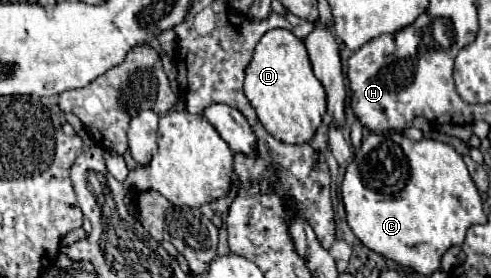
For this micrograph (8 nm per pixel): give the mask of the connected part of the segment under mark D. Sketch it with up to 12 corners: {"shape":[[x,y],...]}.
{"shape":[[263,34],[245,96],[265,130],[305,144],[325,90],[303,40]]}

